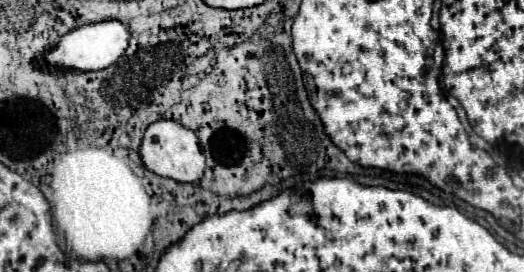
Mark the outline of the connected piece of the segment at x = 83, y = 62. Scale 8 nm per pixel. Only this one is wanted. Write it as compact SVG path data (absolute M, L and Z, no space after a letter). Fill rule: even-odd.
M106 20L106 22L96 22L96 24L86 24L80 28L70 30L64 34L56 46L52 46L48 52L42 54L42 58L34 60L34 68L38 70L50 70L50 72L94 72L94 70L104 70L112 66L126 50L128 46L128 30L122 22L118 20Z

